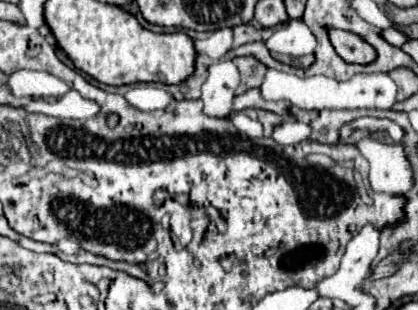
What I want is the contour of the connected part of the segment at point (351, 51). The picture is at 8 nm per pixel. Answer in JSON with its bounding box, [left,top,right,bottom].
[328,29,376,63]

